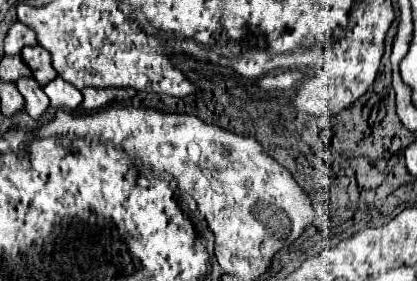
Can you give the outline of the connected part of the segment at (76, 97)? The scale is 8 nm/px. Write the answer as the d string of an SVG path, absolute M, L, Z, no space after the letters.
M55 77L53 81L49 81L45 87L43 87L45 95L49 97L51 101L51 109L65 109L65 111L75 111L81 101L83 101L83 95L79 89L75 89L73 85L69 85L65 79L61 77Z

